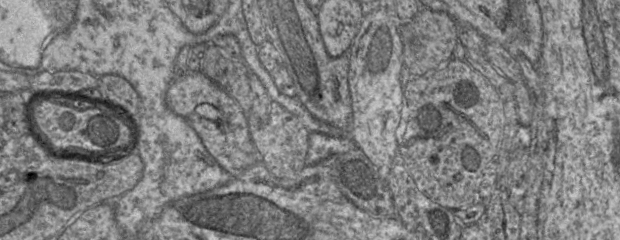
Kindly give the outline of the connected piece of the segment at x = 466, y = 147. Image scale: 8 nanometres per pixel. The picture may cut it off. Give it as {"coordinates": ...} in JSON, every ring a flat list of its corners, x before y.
{"coordinates":[[452,57,441,67,422,76,413,76,403,89,403,105,401,110,400,124,396,130,398,142,398,160,401,161,411,177,413,178,418,189,430,198,432,201,450,210,460,210,468,208,480,202,480,186,484,179,485,170,490,163,496,159,500,144,504,135,505,113,504,102,490,82,482,76,477,70,466,62]]}

